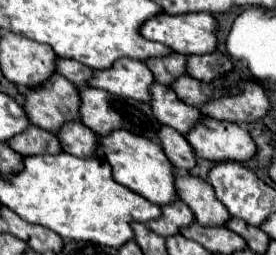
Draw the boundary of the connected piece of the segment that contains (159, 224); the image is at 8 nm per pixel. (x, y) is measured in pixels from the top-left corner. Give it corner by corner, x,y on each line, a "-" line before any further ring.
176,201
172,205
164,205
162,217
156,221
150,221
148,227
162,237
170,237
170,235
180,233
180,229
184,229
192,223
194,223
194,217
192,217
190,207
184,201

